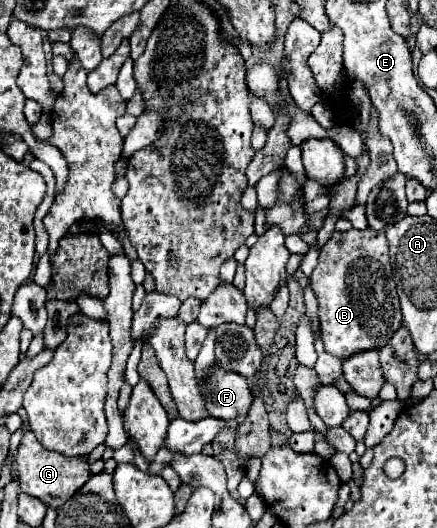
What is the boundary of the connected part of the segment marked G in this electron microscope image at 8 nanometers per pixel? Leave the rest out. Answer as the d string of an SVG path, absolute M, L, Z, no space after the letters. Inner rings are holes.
M27 430L21 438L19 450L17 450L17 480L21 484L21 492L39 498L41 502L59 508L65 500L73 496L87 480L91 478L89 472L89 462L83 456L61 456L59 452L47 450L41 446L41 442L33 436L31 430Z

